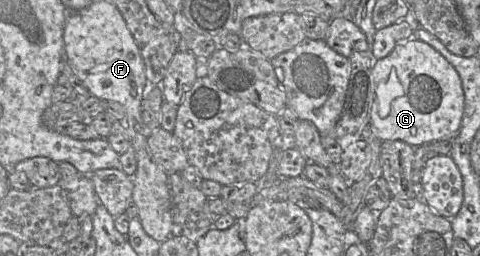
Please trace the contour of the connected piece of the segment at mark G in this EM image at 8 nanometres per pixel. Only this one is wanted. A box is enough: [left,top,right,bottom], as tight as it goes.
[371,38,464,146]

